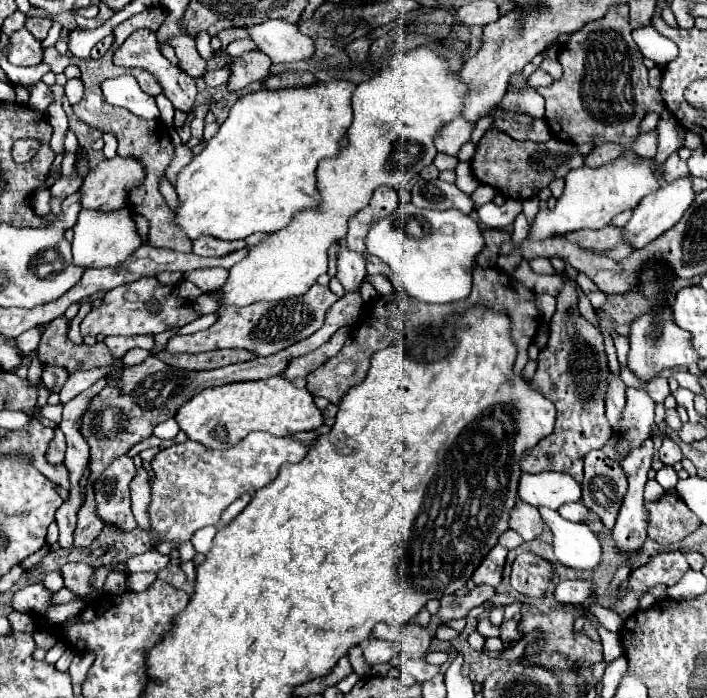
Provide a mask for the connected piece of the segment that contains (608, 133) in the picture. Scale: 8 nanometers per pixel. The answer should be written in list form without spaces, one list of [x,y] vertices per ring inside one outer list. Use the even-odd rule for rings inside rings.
[[[624,2],[610,6],[600,20],[588,22],[578,32],[568,34],[568,42],[560,46],[558,62],[564,68],[564,76],[558,82],[554,80],[546,88],[538,88],[538,94],[546,100],[546,122],[552,134],[560,140],[584,144],[596,138],[596,144],[610,140],[626,146],[634,136],[638,136],[638,126],[646,114],[664,112],[660,90],[648,84],[648,68],[642,64],[642,54],[632,40],[632,28],[628,24],[628,4]]]

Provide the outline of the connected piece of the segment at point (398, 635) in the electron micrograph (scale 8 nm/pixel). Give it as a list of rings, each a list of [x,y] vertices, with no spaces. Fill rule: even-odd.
[[[378,624],[374,628],[374,638],[400,642],[404,658],[424,658],[424,654],[430,648],[430,640],[432,640],[430,632],[416,624],[408,624],[404,628],[396,628],[396,630],[392,630],[386,624]]]

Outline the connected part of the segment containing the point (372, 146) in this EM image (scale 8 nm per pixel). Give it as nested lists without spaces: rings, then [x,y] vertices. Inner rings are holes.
[[[416,48],[398,56],[390,58],[390,66],[380,70],[374,78],[362,82],[356,86],[352,94],[352,124],[346,130],[348,136],[348,146],[340,148],[340,152],[332,158],[324,158],[318,168],[316,168],[316,188],[320,194],[320,202],[316,210],[302,210],[294,214],[290,224],[278,232],[268,234],[262,242],[256,246],[248,248],[248,254],[242,262],[230,268],[230,276],[226,284],[220,288],[220,298],[214,298],[212,294],[202,294],[200,298],[194,300],[196,310],[200,314],[210,314],[216,312],[220,306],[248,306],[260,300],[284,300],[290,296],[300,296],[310,290],[310,286],[316,284],[318,276],[322,276],[328,268],[328,248],[336,242],[340,242],[346,232],[348,232],[348,220],[352,214],[360,212],[372,198],[374,190],[378,186],[390,186],[390,188],[400,188],[404,186],[414,174],[418,174],[422,168],[432,164],[436,156],[434,148],[434,136],[442,128],[442,124],[460,118],[462,106],[462,96],[466,94],[466,86],[460,82],[458,76],[448,76],[448,62],[440,58],[434,50],[430,48]],[[396,140],[406,140],[410,144],[418,144],[422,154],[416,166],[408,168],[406,172],[392,170],[390,160],[394,152],[394,142]]]

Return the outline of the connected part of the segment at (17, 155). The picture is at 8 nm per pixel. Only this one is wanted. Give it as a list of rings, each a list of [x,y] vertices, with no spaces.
[[[18,140],[12,146],[12,156],[16,162],[28,162],[32,158],[32,150],[38,148],[38,140]]]

